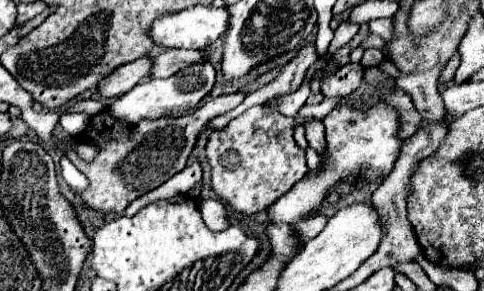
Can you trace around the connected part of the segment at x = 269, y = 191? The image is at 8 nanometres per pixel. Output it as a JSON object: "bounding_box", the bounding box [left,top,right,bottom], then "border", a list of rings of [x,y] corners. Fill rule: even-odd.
{"bounding_box":[205,97,350,214],"border":[[[350,97],[324,98],[321,104],[305,104],[293,118],[281,116],[261,106],[253,106],[235,120],[231,120],[223,130],[211,132],[205,150],[207,160],[213,168],[211,174],[215,194],[221,200],[225,200],[229,208],[243,214],[255,214],[271,206],[277,198],[287,194],[307,174],[305,152],[293,140],[293,126],[303,124],[305,119],[306,122],[311,119],[323,120],[336,104],[349,99]],[[229,150],[233,150],[239,156],[239,166],[235,168],[225,168],[221,164],[221,156]]]}

